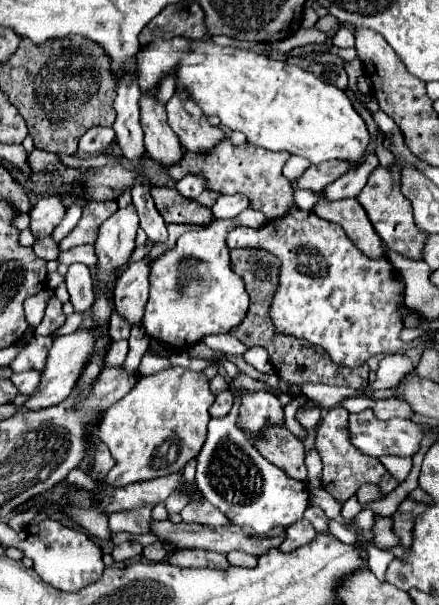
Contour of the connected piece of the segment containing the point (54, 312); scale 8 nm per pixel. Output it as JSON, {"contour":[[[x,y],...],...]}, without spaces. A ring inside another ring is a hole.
{"contour":[[[52,297],[52,299],[48,301],[48,309],[46,309],[46,313],[44,313],[42,323],[36,327],[36,333],[50,337],[50,335],[54,335],[64,323],[66,323],[66,315],[62,313],[62,303],[60,303],[56,297]]]}

